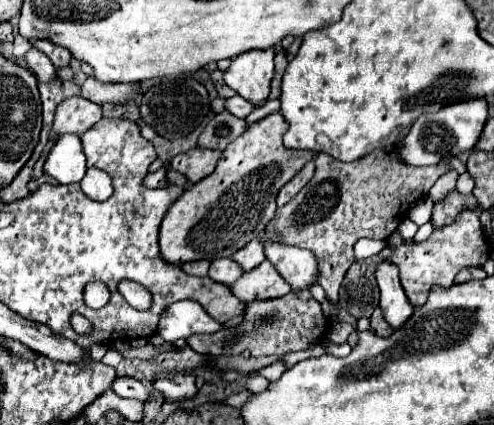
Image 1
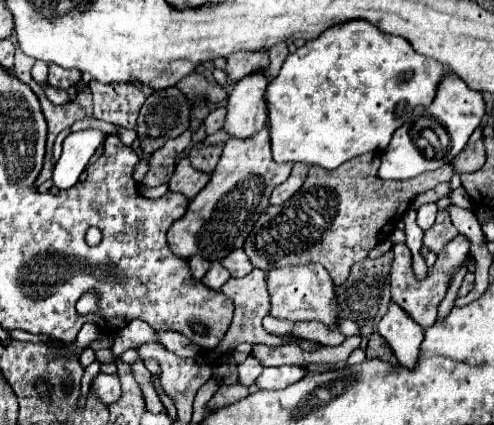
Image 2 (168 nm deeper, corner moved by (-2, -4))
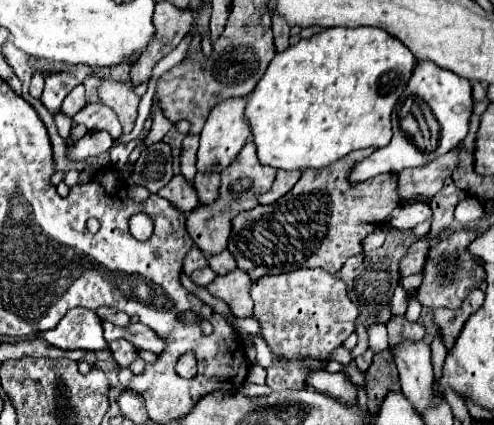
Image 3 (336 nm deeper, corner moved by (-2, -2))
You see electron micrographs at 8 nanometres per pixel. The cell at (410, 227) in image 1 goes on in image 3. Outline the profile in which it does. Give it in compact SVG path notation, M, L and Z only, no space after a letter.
M415 290L408 297L408 306L405 312L405 317L407 318L408 321L415 322L421 314L421 309L422 306L416 299L416 290Z

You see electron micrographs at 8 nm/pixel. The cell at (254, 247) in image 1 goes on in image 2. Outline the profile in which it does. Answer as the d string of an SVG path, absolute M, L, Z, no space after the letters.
M240 248L240 250L234 250L232 254L228 254L228 256L222 260L222 266L228 268L234 278L246 276L246 274L250 274L250 272L254 270L252 262L248 260L248 256L246 256L246 252L244 252L242 248Z

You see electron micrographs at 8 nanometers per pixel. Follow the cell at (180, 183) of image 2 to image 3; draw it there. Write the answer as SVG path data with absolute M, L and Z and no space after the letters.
M174 176L164 188L158 190L158 194L166 198L170 204L174 204L184 214L192 212L200 204L194 186L190 186L182 176Z

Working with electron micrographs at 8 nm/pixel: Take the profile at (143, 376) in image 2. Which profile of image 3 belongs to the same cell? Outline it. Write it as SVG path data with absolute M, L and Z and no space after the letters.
M124 339L116 340L116 342L108 344L108 346L110 346L110 352L112 352L112 356L114 356L114 360L116 360L118 364L130 366L130 364L138 358L136 348L132 348L132 344L128 344Z

